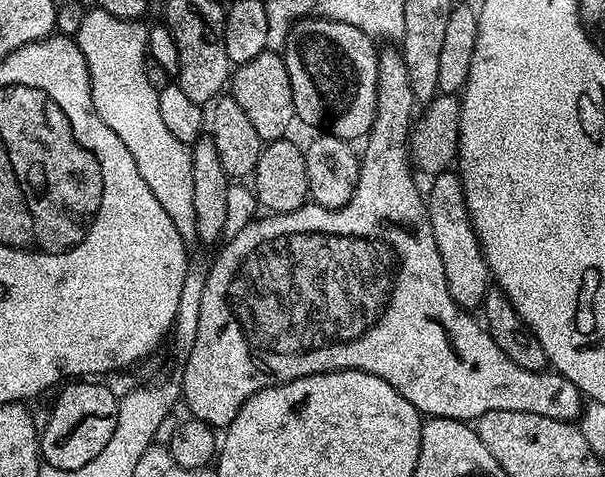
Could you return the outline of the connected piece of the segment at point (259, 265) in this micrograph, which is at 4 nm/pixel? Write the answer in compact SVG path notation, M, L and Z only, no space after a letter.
M384 45L379 50L379 105L377 114L380 119L383 118L387 122L391 122L391 131L387 134L387 146L371 146L367 151L362 151L361 161L359 164L359 183L353 192L353 196L349 200L349 204L345 204L340 210L326 210L324 206L308 204L300 210L294 210L288 214L271 214L270 216L256 217L255 221L250 222L245 228L241 228L241 232L230 235L222 243L223 251L215 258L215 263L212 264L211 270L206 271L207 279L205 280L205 292L201 292L201 321L197 324L197 340L193 340L193 352L189 352L186 362L182 363L183 378L181 377L181 402L182 405L187 405L187 410L192 419L196 422L204 422L205 425L212 428L226 428L230 422L237 416L237 412L241 408L241 404L245 404L245 400L249 400L249 396L253 396L257 392L261 392L267 386L276 386L282 382L289 380L297 380L301 376L313 376L314 374L324 374L325 372L333 372L334 370L360 370L366 374L376 374L381 376L381 380L385 380L385 384L389 384L393 388L397 388L397 392L401 392L401 396L405 396L405 400L409 400L409 404L413 404L419 409L420 415L430 416L433 418L452 418L458 422L470 423L472 420L478 420L481 416L485 416L485 412L497 412L498 410L512 410L513 412L529 412L537 416L549 416L553 420L561 420L562 422L574 423L576 419L583 413L585 399L582 392L577 388L577 384L573 384L573 380L565 380L565 376L554 372L525 372L525 368L517 368L517 364L513 364L513 360L509 360L509 356L505 356L505 352L501 352L501 348L497 348L497 344L489 336L484 323L478 317L475 318L474 313L468 312L458 302L453 300L453 296L449 296L449 284L445 284L445 268L441 268L441 252L437 252L437 244L433 240L433 228L429 224L429 216L427 215L427 204L424 195L419 194L419 190L415 187L416 175L413 173L412 163L409 161L409 139L411 137L411 128L413 119L417 114L417 103L413 96L413 88L409 88L409 72L405 72L405 60L403 59L402 49L396 48L394 45Z

